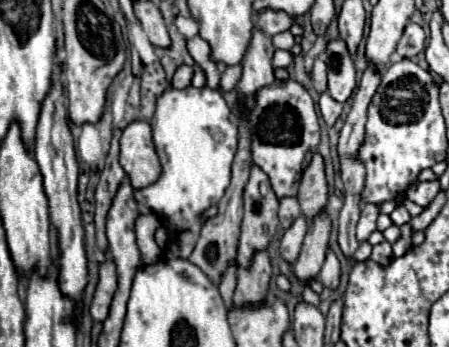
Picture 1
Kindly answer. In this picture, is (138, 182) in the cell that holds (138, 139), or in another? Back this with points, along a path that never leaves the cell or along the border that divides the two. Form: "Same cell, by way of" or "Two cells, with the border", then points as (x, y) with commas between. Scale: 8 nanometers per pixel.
Same cell, by way of (138, 161)

